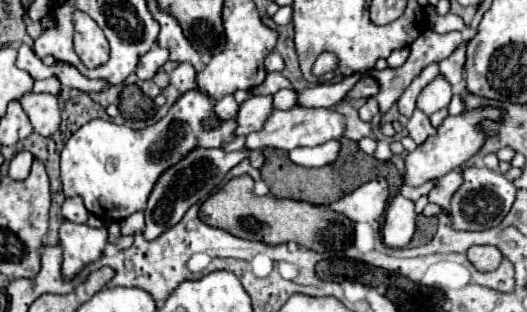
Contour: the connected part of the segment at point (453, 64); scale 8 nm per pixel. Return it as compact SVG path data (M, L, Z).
M463 41L451 57L441 61L441 77L445 77L451 85L457 85L463 79L463 67L465 67L465 49L469 41Z

